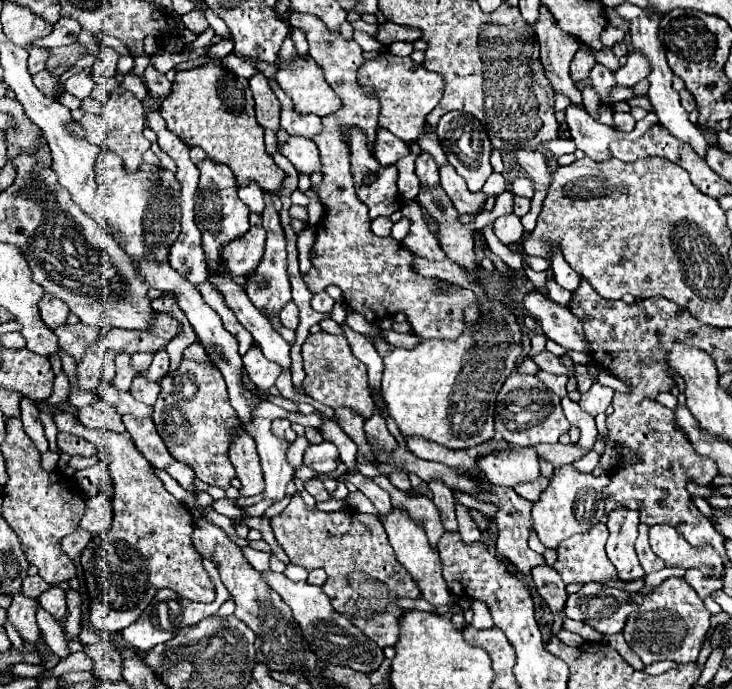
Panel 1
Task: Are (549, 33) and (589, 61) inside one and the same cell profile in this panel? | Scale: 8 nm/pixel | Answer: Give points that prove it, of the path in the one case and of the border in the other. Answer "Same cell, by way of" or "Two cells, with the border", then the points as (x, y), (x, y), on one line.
Two cells, with the border (576, 85), (573, 82), (571, 75), (569, 74), (569, 70), (571, 62), (573, 61), (573, 58), (576, 56), (576, 53), (580, 50), (581, 46)

